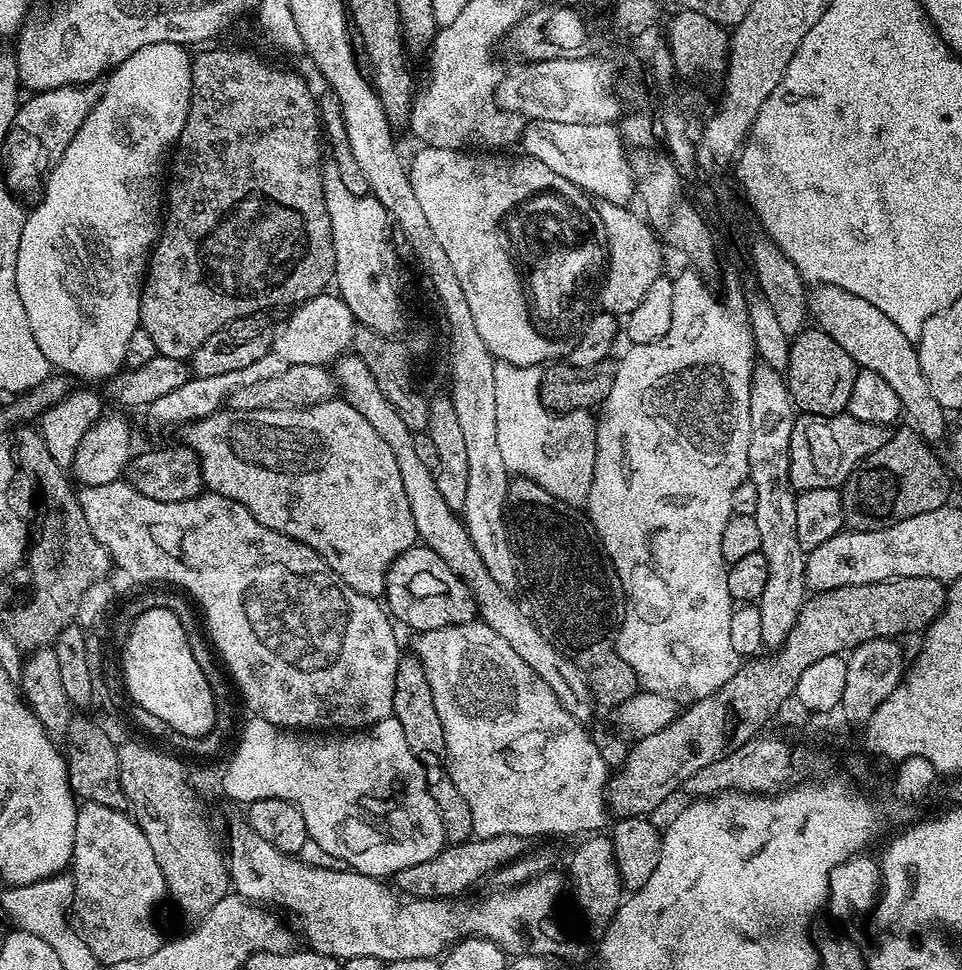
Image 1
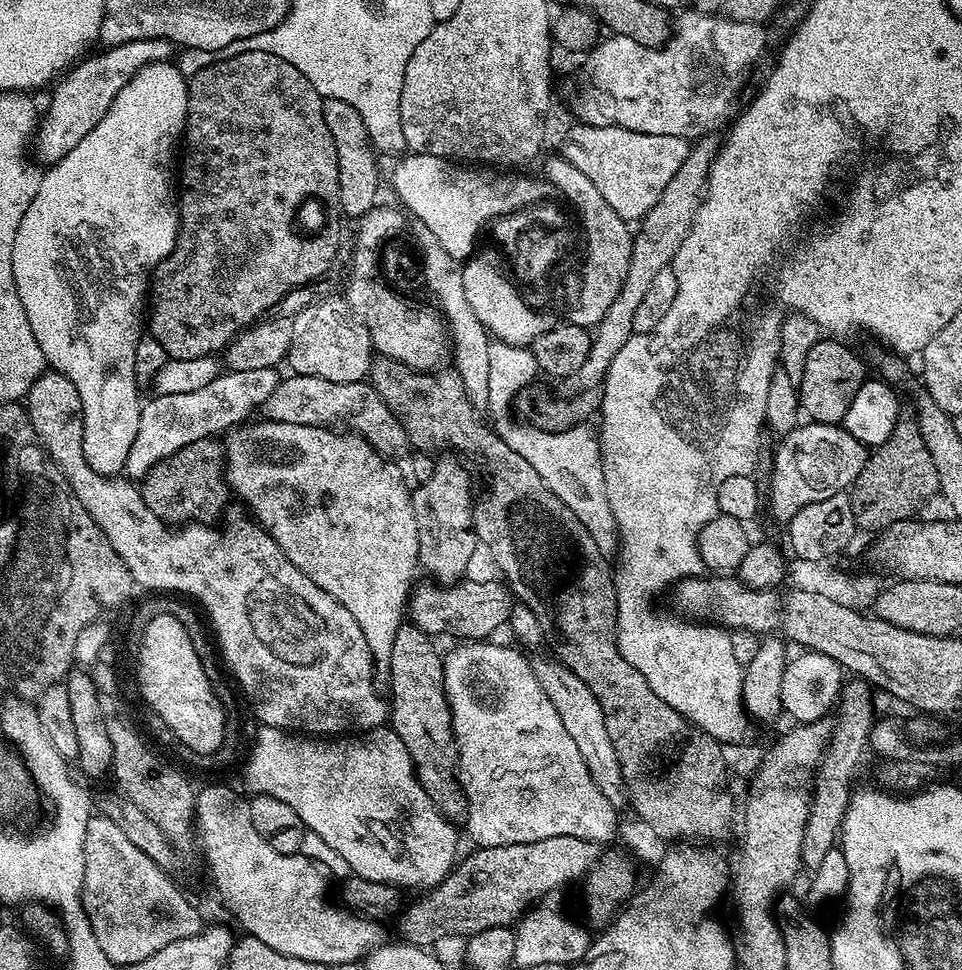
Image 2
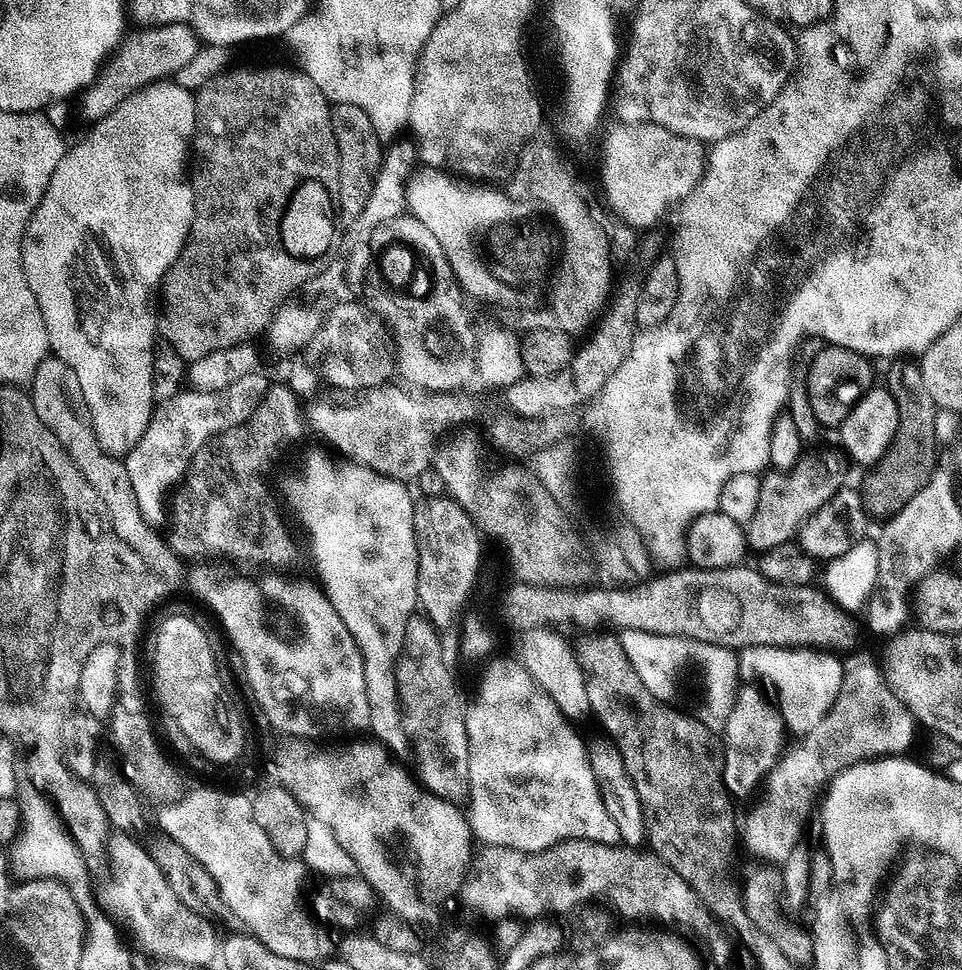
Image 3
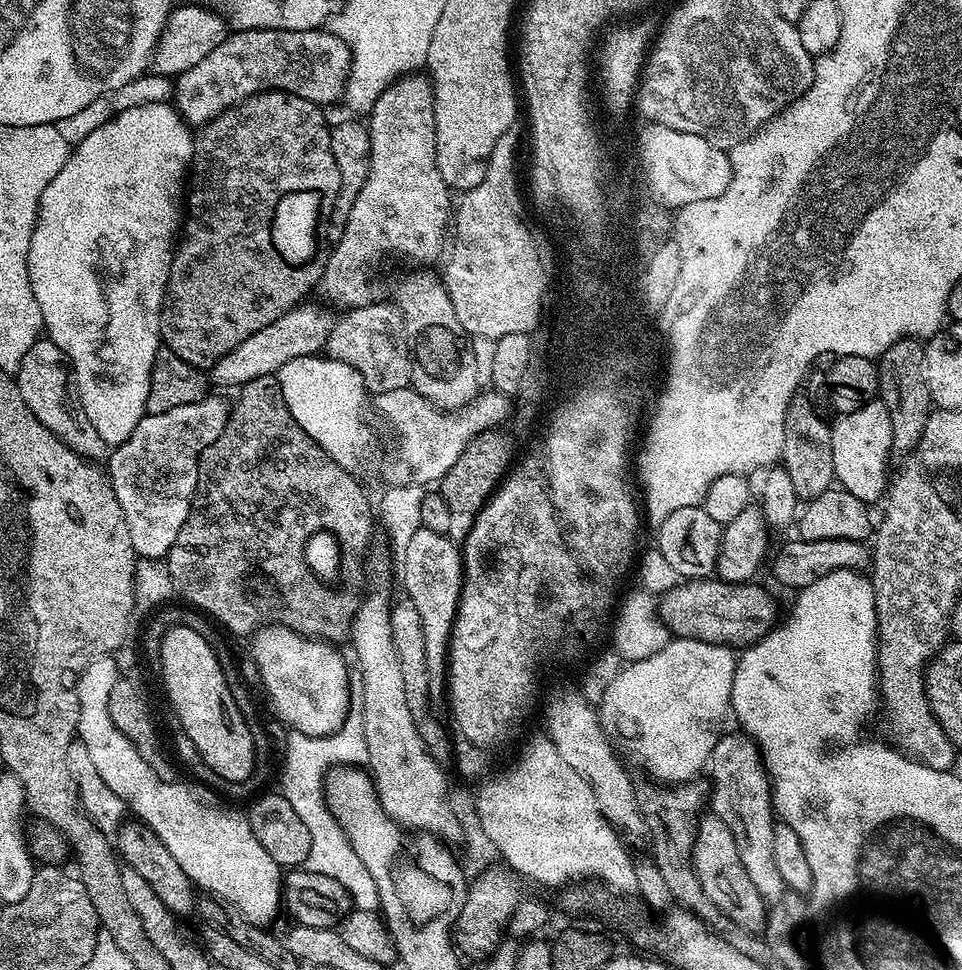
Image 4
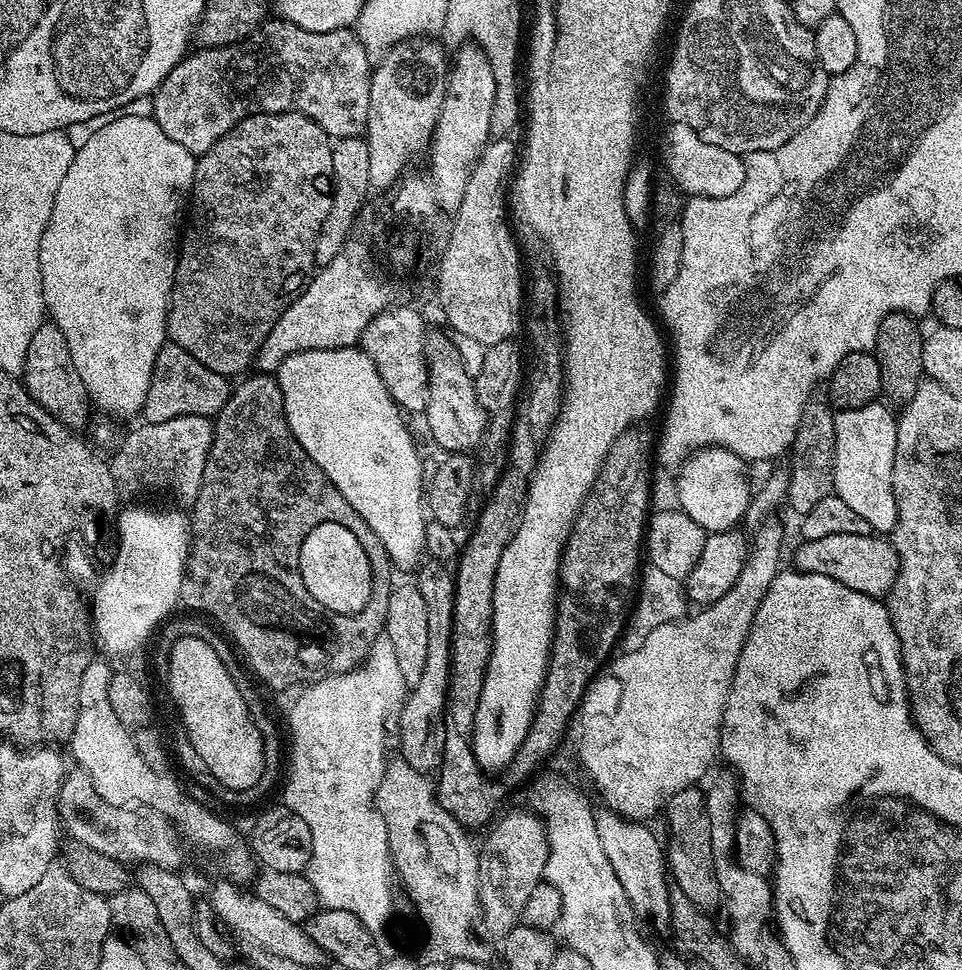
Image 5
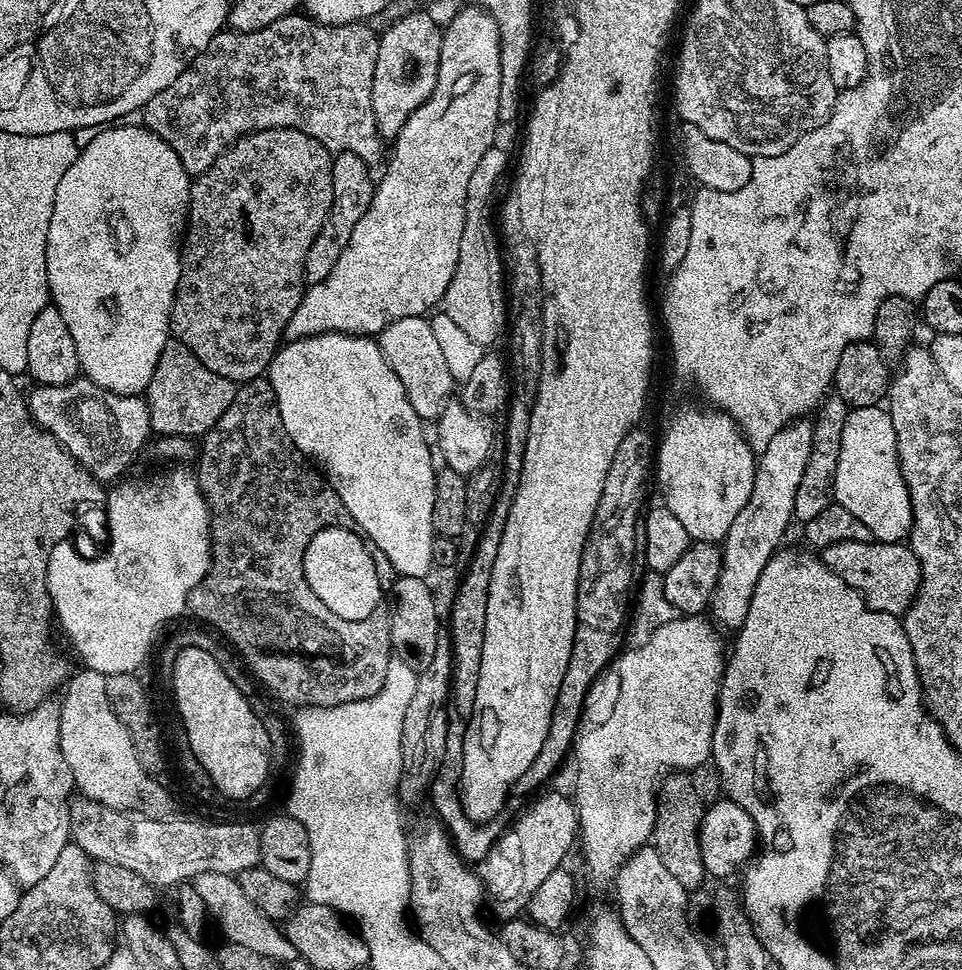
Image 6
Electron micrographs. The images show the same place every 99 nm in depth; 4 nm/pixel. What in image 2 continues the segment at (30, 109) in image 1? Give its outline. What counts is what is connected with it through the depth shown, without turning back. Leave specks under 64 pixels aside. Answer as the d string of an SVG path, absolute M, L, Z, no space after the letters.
M150 38L138 42L113 44L100 51L104 52L93 51L85 55L51 89L53 92L48 100L48 109L45 112L43 109L34 133L35 155L37 152L45 160L45 165L56 164L66 154L70 154L70 150L74 150L74 146L78 146L78 142L82 142L82 138L86 138L86 134L90 134L90 130L94 130L94 126L102 122L114 98L118 98L118 90L122 90L122 86L126 86L126 82L130 82L130 78L134 78L138 70L142 70L147 64L171 61L174 45L162 38Z

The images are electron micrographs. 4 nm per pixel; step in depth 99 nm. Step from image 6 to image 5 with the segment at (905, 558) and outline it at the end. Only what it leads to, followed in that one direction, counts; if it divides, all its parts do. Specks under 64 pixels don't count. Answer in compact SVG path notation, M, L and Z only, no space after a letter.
M829 534L827 538L804 540L796 548L796 568L800 574L822 574L867 596L887 597L900 573L900 559L891 539L880 534Z

